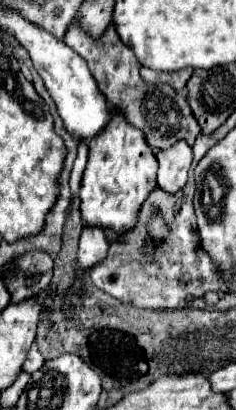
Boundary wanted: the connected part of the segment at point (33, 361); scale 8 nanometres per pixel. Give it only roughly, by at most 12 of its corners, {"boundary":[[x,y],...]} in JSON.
{"boundary":[[36,340],[22,369],[29,374],[44,363]]}

